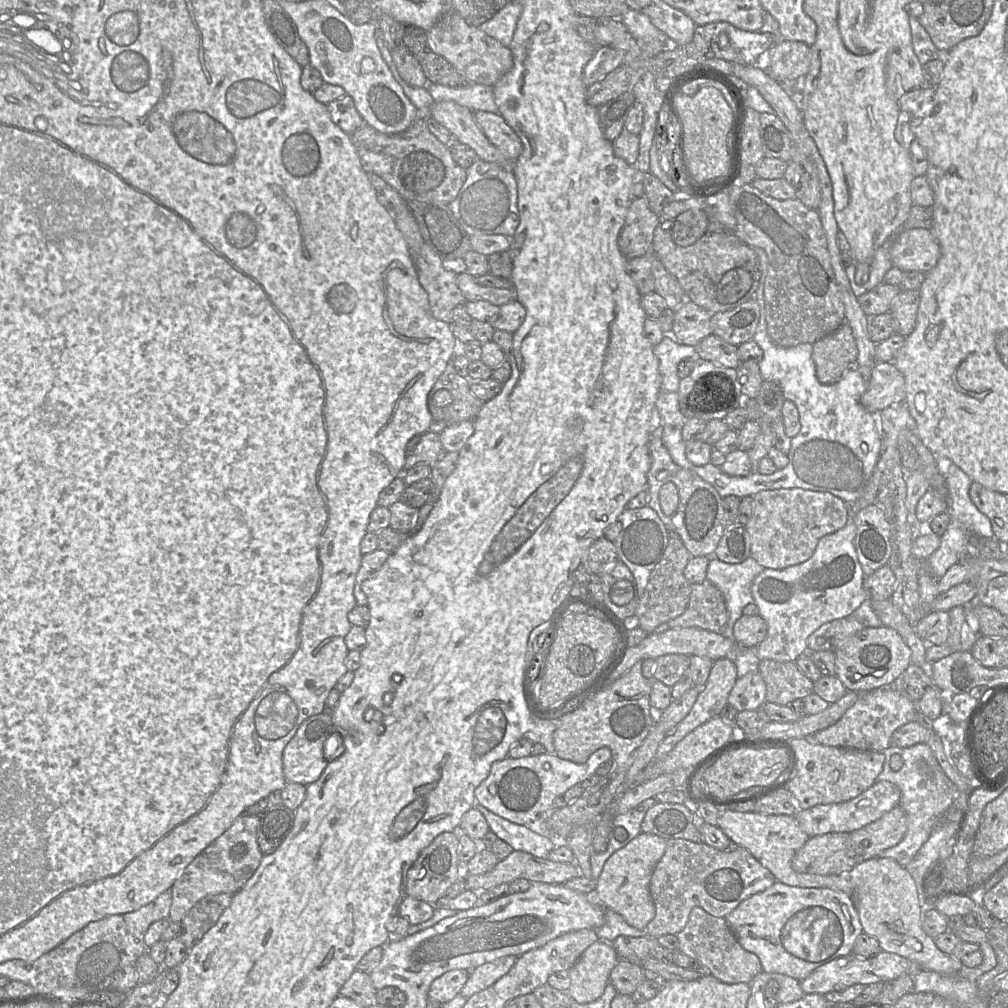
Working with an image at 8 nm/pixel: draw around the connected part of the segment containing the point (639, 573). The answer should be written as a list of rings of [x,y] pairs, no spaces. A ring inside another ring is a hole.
[[[645,506],[638,509],[625,509],[619,516],[618,521],[622,524],[622,530],[614,545],[617,550],[618,560],[624,563],[633,574],[639,600],[644,594],[650,574],[662,559],[668,545],[668,530],[657,513]]]

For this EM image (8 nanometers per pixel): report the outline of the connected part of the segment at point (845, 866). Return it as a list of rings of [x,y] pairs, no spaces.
[[[847,832],[810,837],[792,860],[796,872],[817,875],[848,874],[856,864]]]

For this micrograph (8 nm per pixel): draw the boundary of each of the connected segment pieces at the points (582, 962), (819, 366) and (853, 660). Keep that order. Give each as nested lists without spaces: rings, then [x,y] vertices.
[[[598,940],[591,944],[568,970],[568,995],[581,1004],[598,999],[609,983],[610,973],[619,960],[612,943]]]
[[[846,322],[812,346],[816,377],[820,383],[835,384],[847,369],[856,368],[858,348],[853,331]]]
[[[865,627],[855,633],[834,650],[836,676],[847,691],[865,692],[882,686],[892,687],[892,683],[911,664],[911,649],[894,629]]]

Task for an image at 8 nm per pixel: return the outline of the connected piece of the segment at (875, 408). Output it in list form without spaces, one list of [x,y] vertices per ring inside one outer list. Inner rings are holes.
[[[876,362],[861,404],[875,415],[889,406],[903,403],[905,396],[905,378],[893,362]]]

